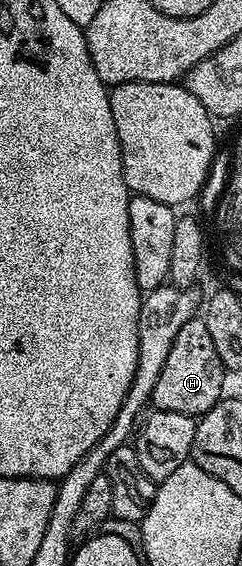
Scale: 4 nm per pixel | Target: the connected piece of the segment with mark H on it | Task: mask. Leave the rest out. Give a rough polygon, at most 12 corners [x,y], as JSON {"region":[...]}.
{"region":[[204,318],[179,329],[155,381],[158,411],[206,415],[225,366]]}

